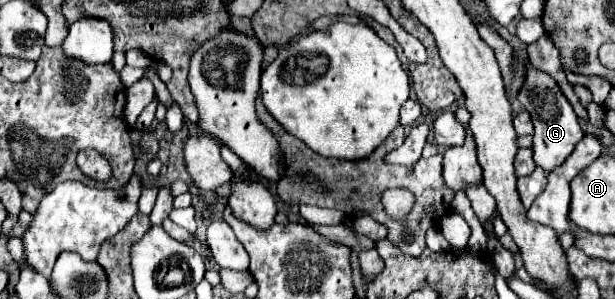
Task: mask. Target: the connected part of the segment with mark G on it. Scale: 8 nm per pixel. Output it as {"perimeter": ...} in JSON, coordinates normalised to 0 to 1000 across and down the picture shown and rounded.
{"perimeter":[[[865,217],[859,224],[855,278],[849,284],[842,331],[852,351],[852,365],[862,378],[865,411],[868,411],[868,485],[865,485],[868,538],[885,572],[898,572],[901,559],[914,552],[930,518],[937,478],[950,458],[940,391],[930,371],[920,324],[914,318],[914,304],[907,298],[907,284],[901,278],[901,264],[881,237],[872,237]]]}

